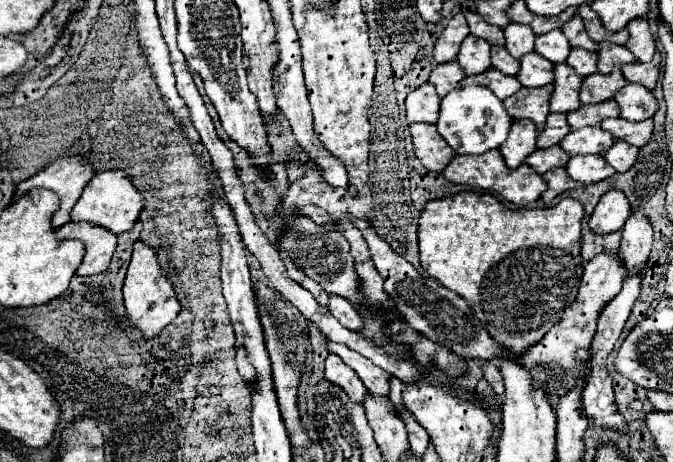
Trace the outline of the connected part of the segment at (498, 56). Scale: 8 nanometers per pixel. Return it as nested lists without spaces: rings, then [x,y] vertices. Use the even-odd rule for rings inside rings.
[[[491,47],[491,65],[505,75],[517,75],[519,71],[519,61],[513,59],[505,47]]]

